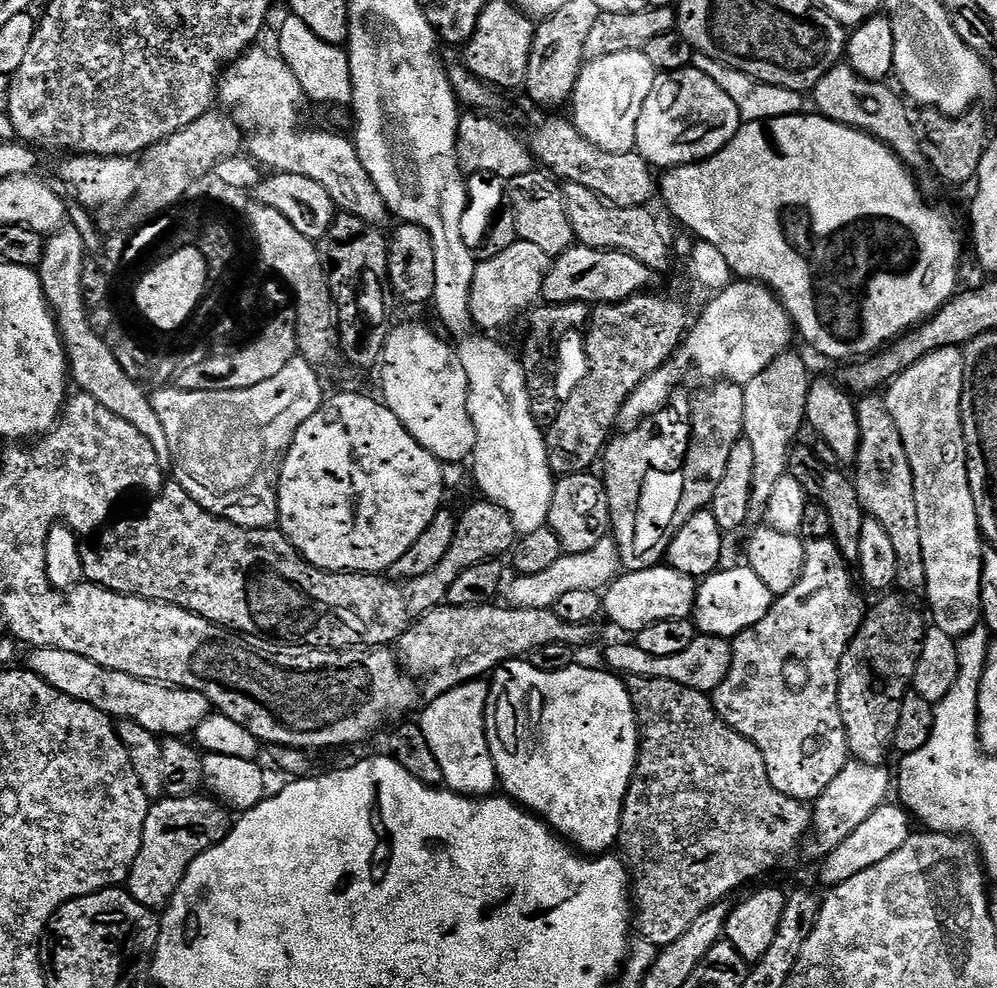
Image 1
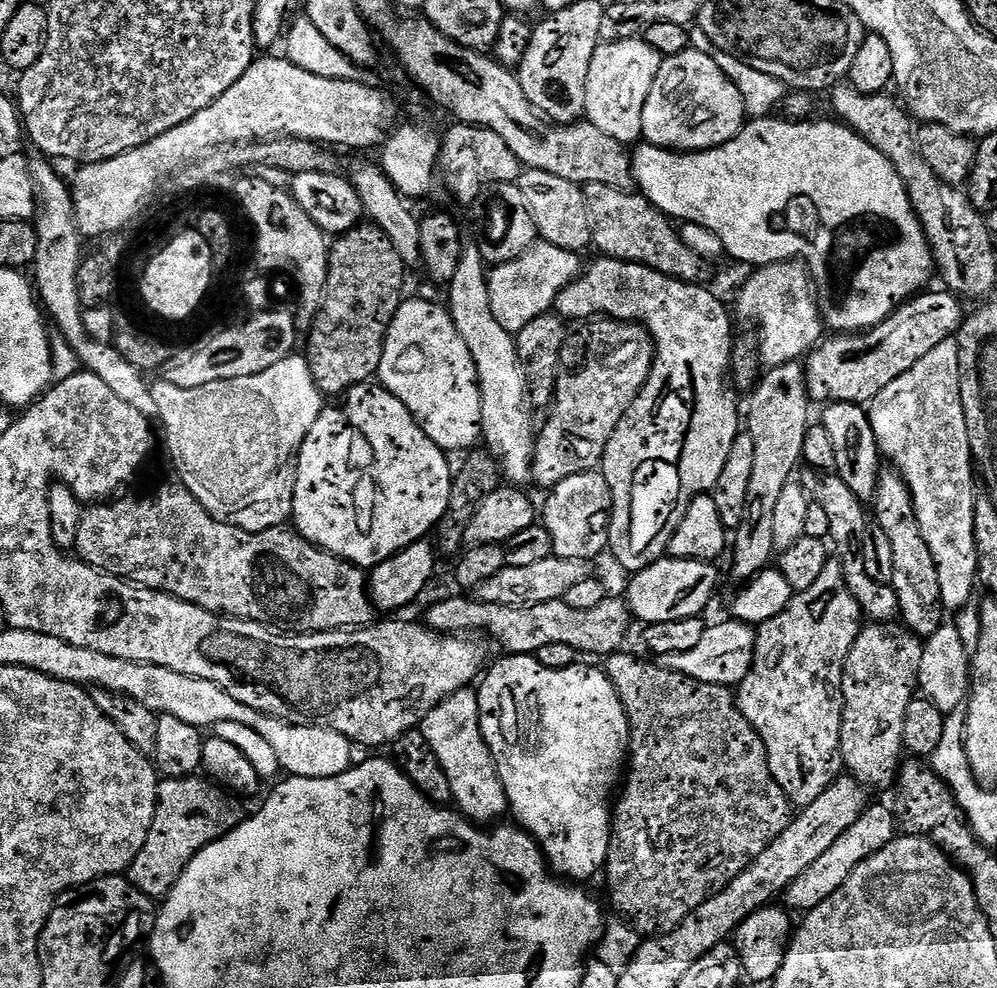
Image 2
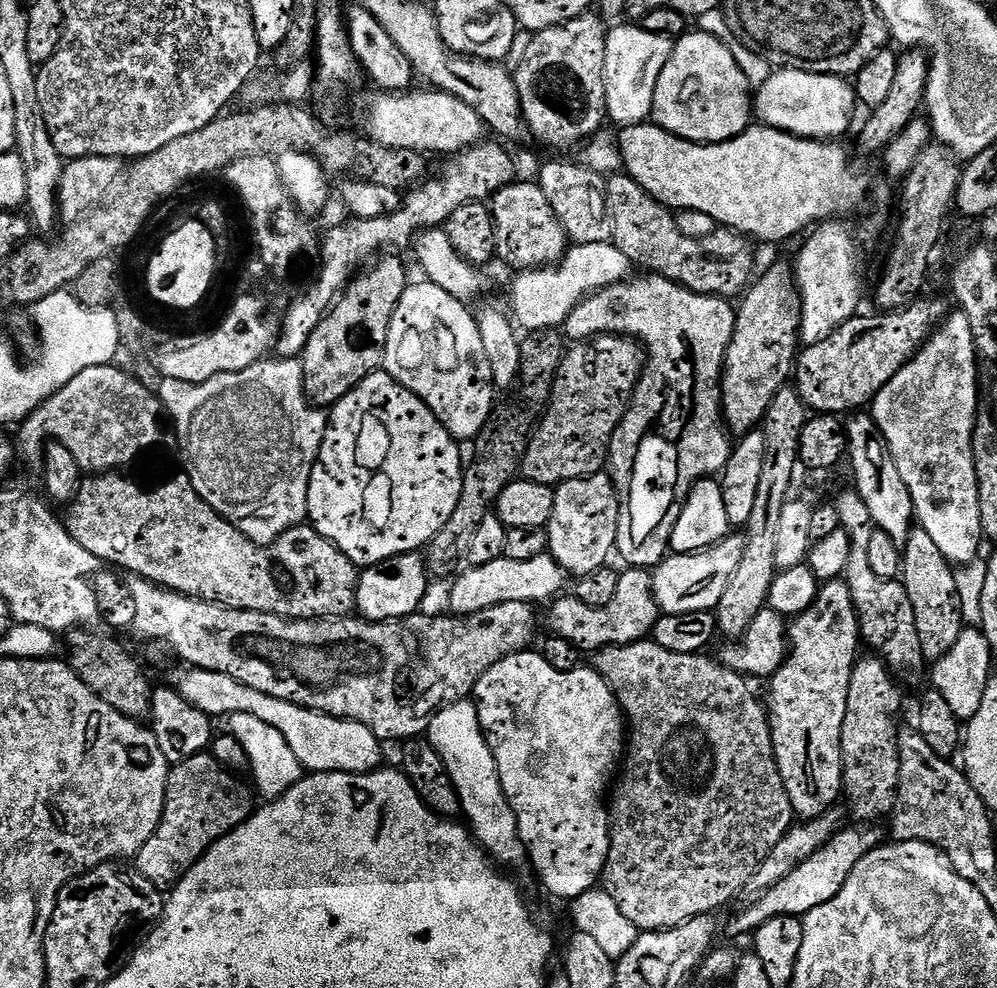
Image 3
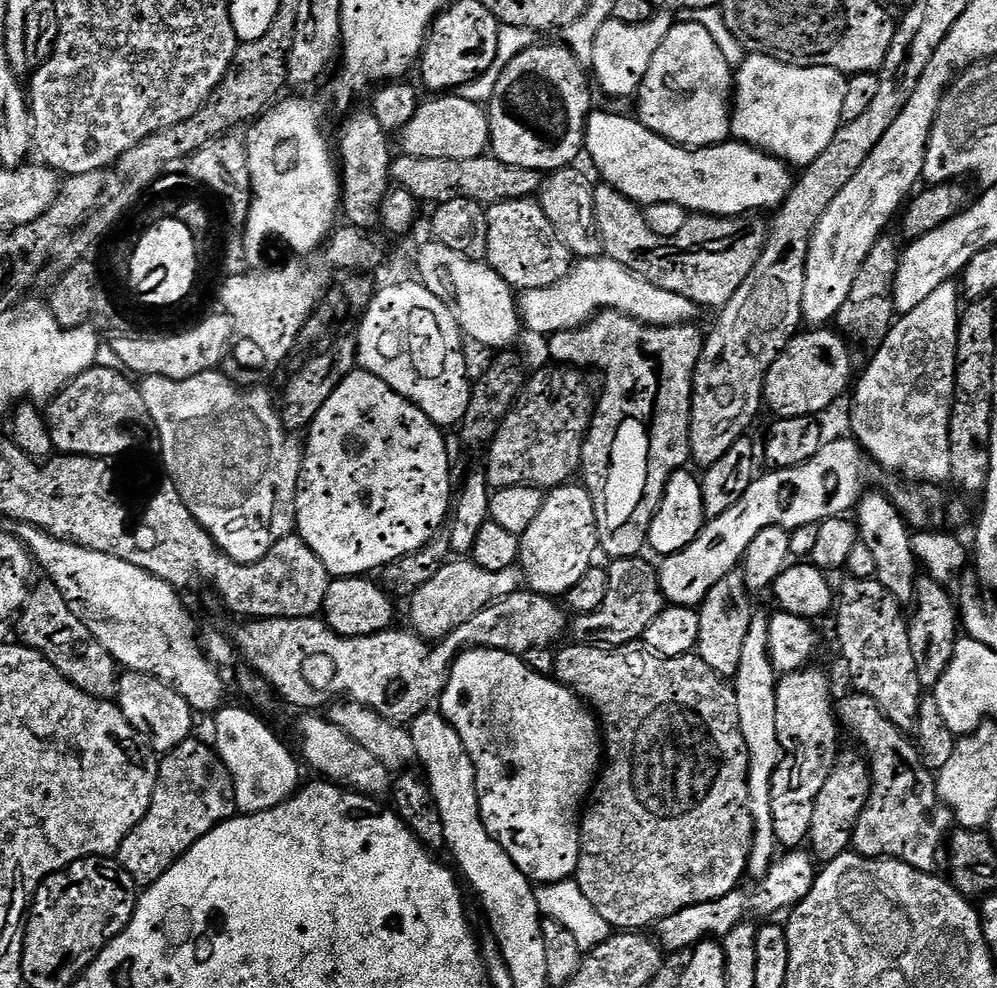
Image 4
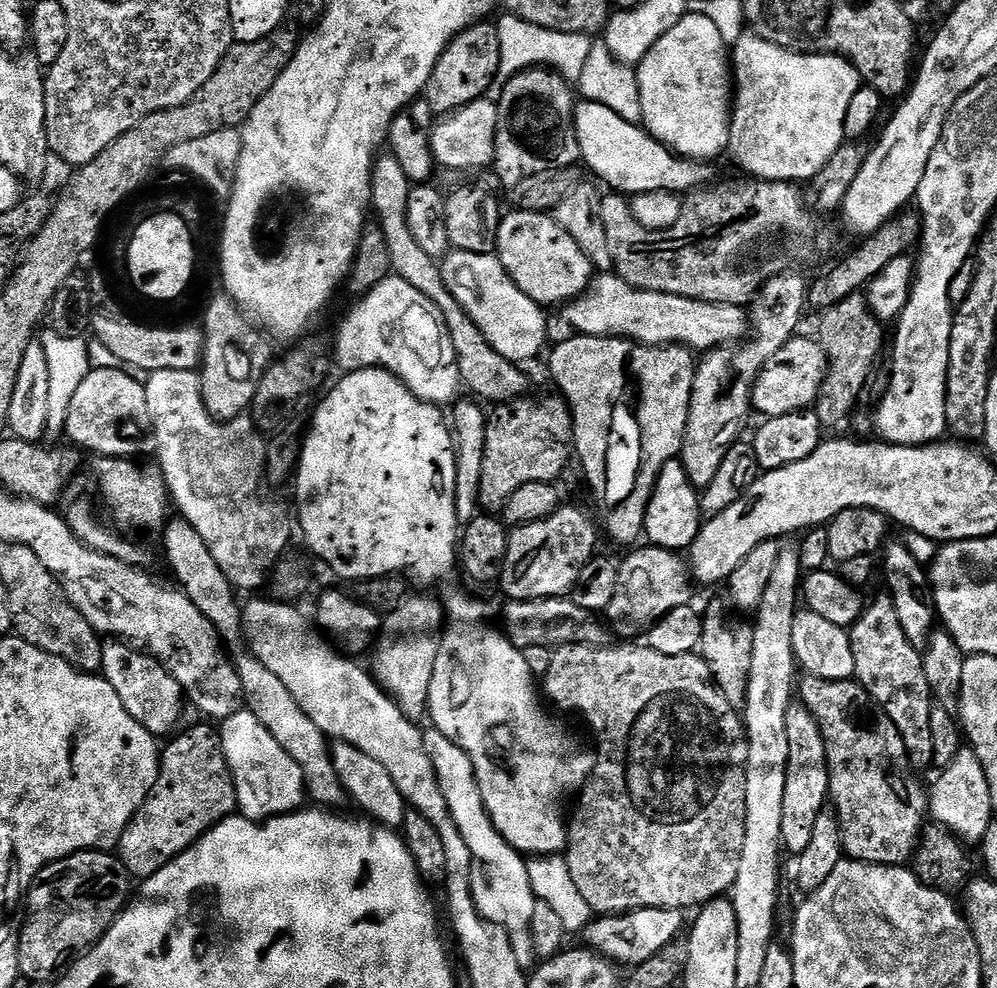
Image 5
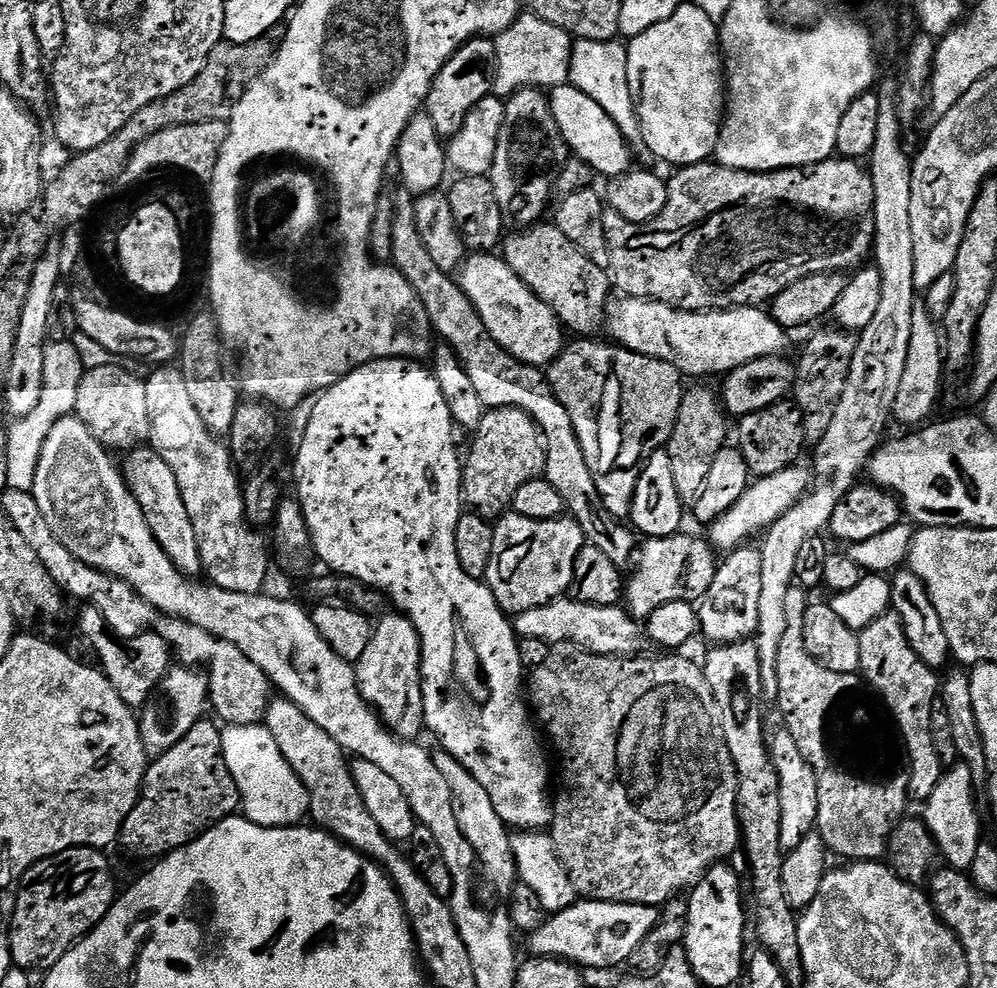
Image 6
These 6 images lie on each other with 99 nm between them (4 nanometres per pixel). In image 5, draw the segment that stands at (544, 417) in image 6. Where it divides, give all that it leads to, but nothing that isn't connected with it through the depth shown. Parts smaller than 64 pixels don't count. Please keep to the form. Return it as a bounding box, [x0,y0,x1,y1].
[371,154,529,398]

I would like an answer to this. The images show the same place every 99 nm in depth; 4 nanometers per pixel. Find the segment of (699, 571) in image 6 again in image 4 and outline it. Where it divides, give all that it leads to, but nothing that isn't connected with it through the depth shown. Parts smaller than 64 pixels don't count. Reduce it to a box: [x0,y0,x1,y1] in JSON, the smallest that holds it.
[576,558,666,648]

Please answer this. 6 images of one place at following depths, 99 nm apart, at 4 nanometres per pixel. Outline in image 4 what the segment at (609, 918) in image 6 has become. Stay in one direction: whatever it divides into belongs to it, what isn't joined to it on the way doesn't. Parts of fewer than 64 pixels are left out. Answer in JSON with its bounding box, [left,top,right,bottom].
[655,851,817,954]

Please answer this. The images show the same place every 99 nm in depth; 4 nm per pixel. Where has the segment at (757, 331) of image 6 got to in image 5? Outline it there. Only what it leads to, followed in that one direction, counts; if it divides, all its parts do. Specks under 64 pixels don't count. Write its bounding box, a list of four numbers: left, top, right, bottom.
[563,274,750,350]

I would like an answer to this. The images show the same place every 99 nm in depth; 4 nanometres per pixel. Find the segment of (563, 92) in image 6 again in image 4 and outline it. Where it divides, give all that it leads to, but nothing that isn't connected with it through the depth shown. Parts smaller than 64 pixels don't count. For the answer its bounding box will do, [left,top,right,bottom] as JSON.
[584,110,794,216]

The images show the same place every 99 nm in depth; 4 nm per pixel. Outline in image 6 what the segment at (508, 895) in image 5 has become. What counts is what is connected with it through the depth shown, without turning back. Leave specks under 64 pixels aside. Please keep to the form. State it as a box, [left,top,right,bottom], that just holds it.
[433,750,518,894]

